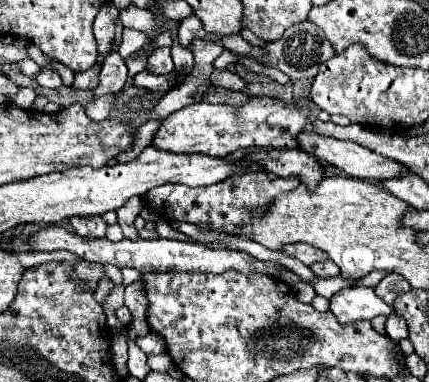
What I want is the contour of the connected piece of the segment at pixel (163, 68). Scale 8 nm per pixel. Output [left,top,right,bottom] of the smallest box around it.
[148,47,174,75]

